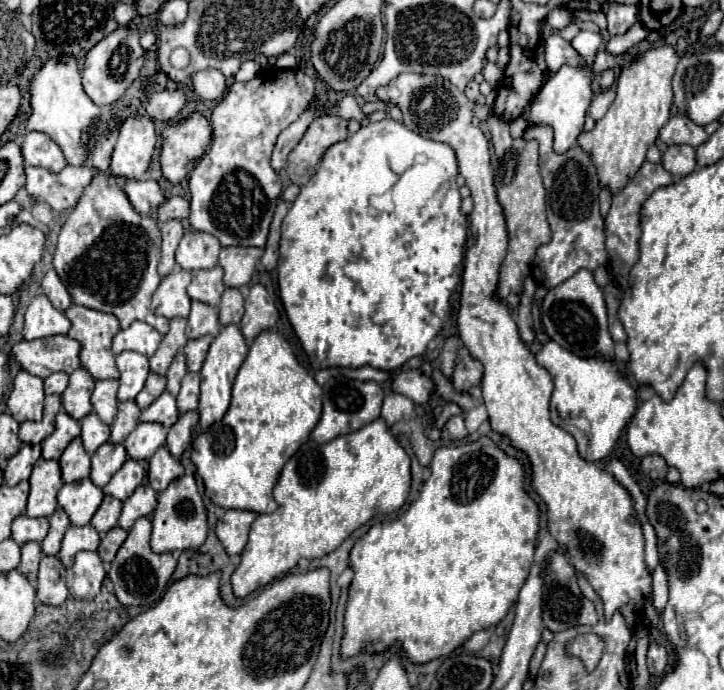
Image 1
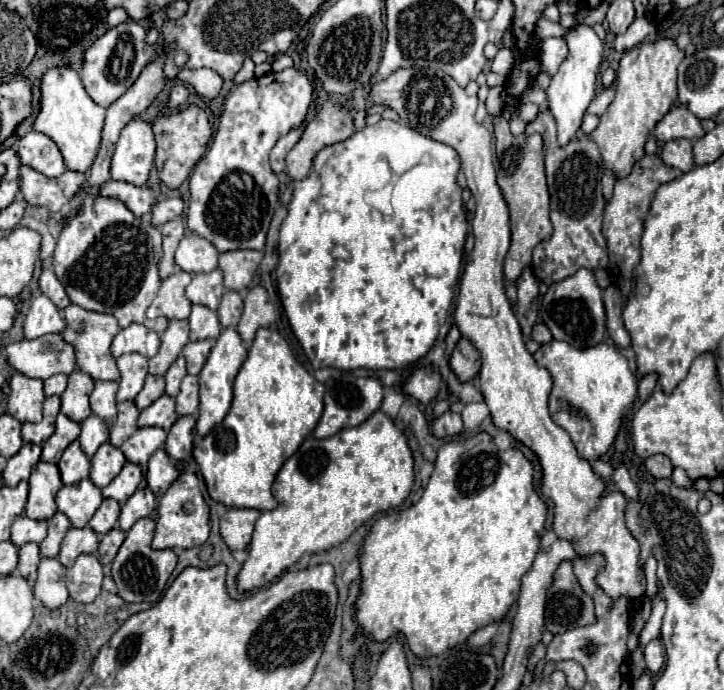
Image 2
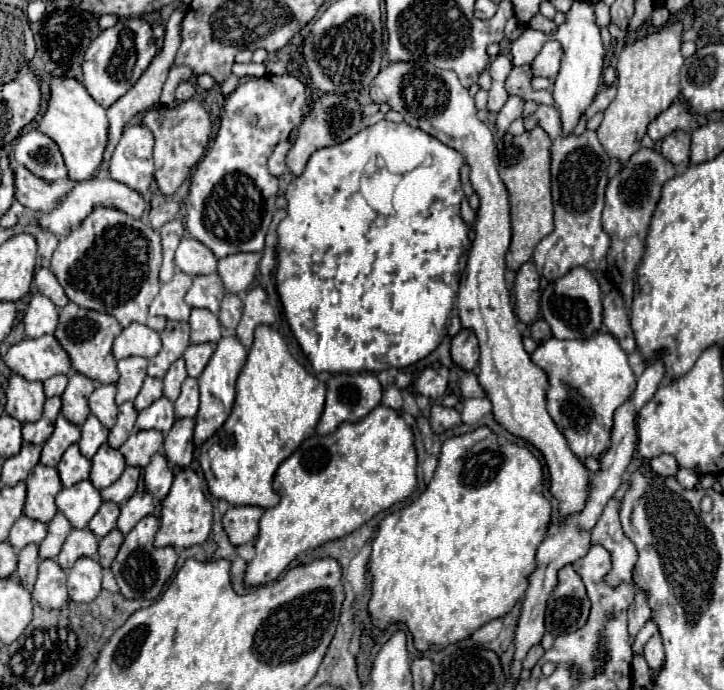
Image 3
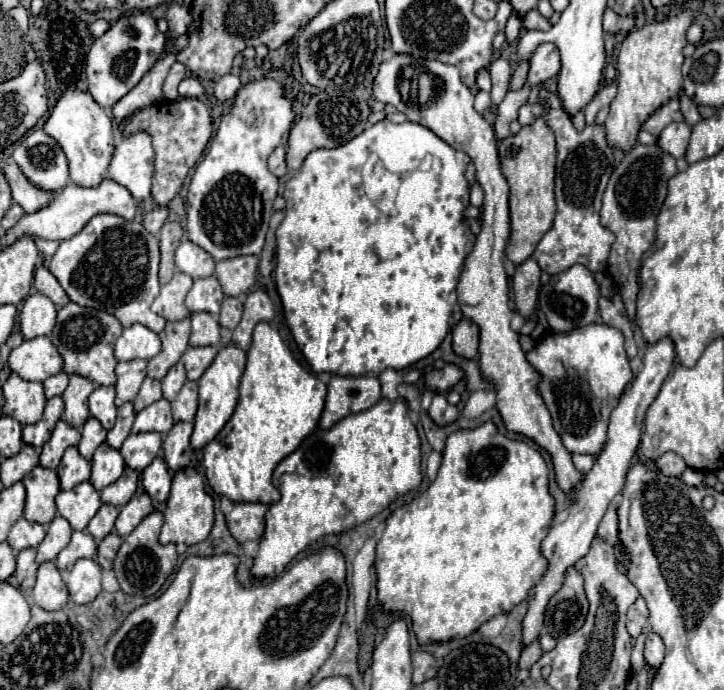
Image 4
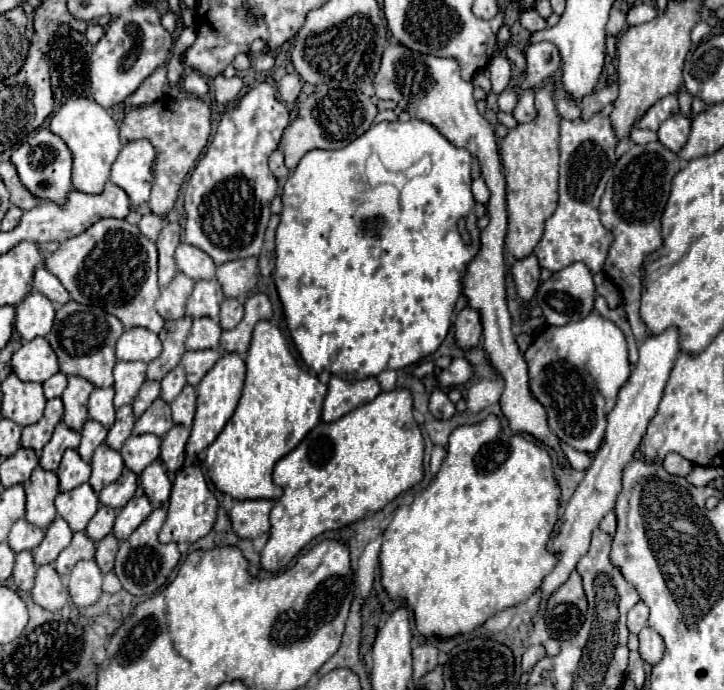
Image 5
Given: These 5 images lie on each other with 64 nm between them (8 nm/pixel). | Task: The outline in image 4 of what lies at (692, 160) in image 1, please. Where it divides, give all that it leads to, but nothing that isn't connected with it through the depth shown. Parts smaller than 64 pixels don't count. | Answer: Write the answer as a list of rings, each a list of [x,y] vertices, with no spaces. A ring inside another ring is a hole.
[[[686,122],[668,124],[668,128],[664,128],[664,132],[660,132],[658,136],[658,146],[664,152],[672,154],[674,158],[684,158],[688,142],[690,142],[690,126]]]

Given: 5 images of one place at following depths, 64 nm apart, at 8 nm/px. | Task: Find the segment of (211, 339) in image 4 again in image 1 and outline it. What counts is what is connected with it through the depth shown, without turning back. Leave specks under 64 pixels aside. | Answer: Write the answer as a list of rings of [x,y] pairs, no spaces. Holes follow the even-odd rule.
[[[192,302],[192,310],[188,316],[188,336],[200,338],[200,336],[216,336],[220,332],[220,320],[218,320],[218,308],[208,306],[204,302]]]

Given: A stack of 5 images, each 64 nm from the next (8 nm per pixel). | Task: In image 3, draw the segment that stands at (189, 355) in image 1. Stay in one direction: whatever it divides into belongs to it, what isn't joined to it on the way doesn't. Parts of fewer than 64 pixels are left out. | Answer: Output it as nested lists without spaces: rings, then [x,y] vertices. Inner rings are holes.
[[[206,342],[206,344],[190,344],[184,352],[184,360],[186,360],[186,370],[188,376],[198,378],[202,374],[202,370],[206,368],[210,356],[214,354],[216,344],[214,342]]]

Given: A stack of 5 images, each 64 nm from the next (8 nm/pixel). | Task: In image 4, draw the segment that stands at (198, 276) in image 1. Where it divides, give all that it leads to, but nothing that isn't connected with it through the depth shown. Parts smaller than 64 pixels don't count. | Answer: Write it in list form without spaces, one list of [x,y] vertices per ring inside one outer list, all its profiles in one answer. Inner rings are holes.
[[[216,276],[194,280],[192,290],[186,296],[188,312],[208,312],[212,316],[220,314],[220,304],[224,300],[224,292]]]

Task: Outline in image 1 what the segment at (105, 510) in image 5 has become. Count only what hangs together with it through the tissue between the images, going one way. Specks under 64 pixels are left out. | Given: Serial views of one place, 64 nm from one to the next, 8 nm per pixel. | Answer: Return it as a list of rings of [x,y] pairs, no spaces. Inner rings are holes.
[[[104,496],[100,508],[96,510],[96,514],[90,520],[90,526],[96,528],[100,534],[104,534],[118,524],[120,512],[122,512],[122,502],[114,496]]]

